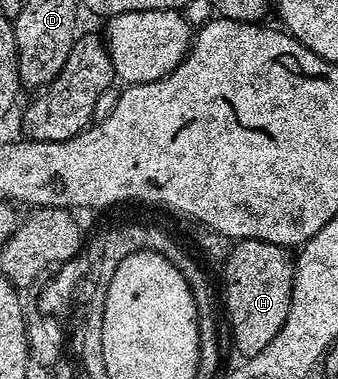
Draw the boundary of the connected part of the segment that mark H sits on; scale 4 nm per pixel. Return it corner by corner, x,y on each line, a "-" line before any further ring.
238,240
229,252
223,265
223,303
230,308
225,317
233,328
233,345
241,352
242,358
259,355
259,351
279,335
291,307
294,264
294,254
286,246
266,241

